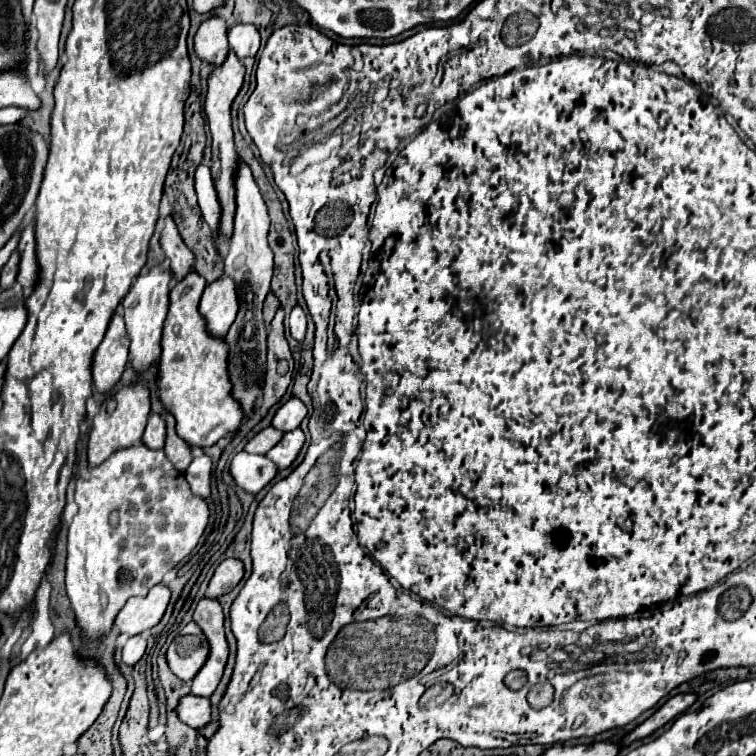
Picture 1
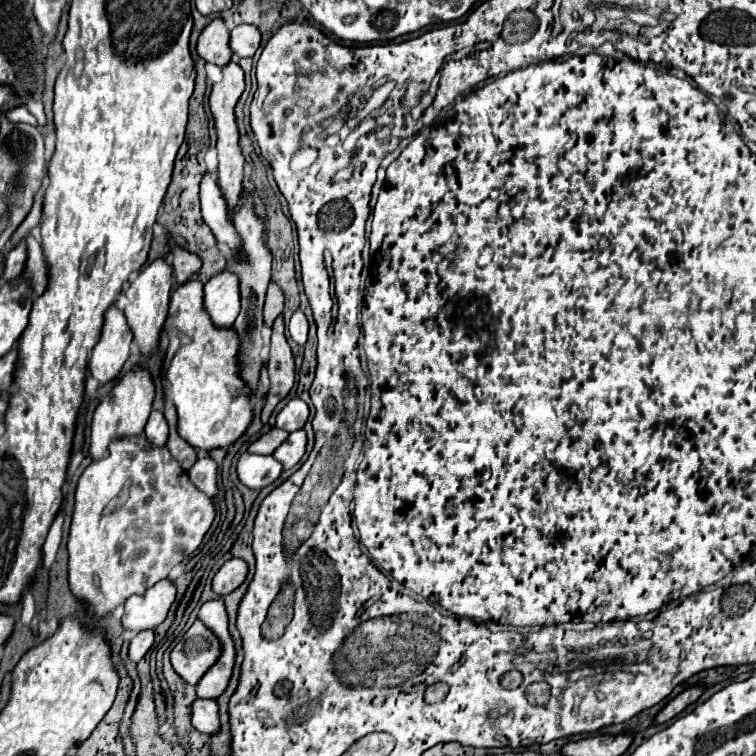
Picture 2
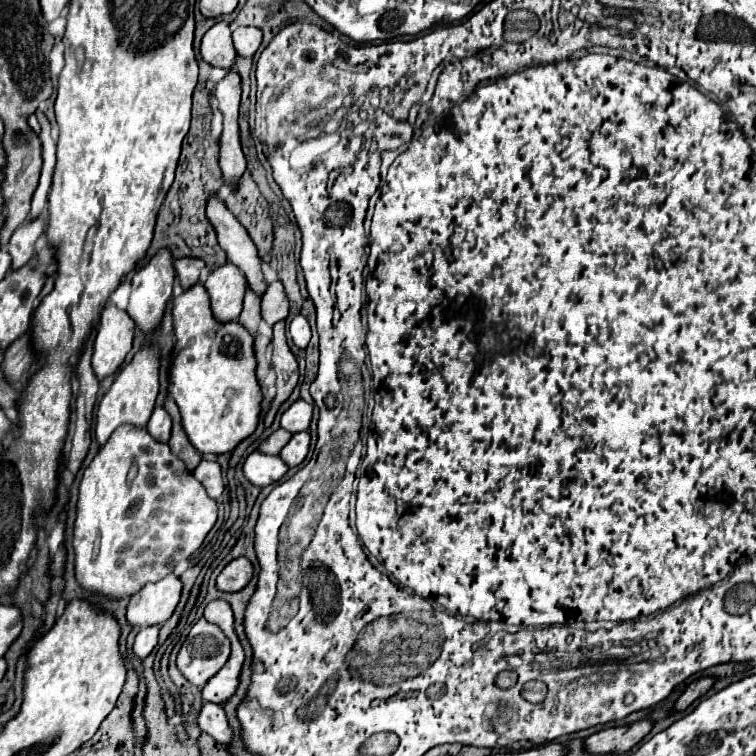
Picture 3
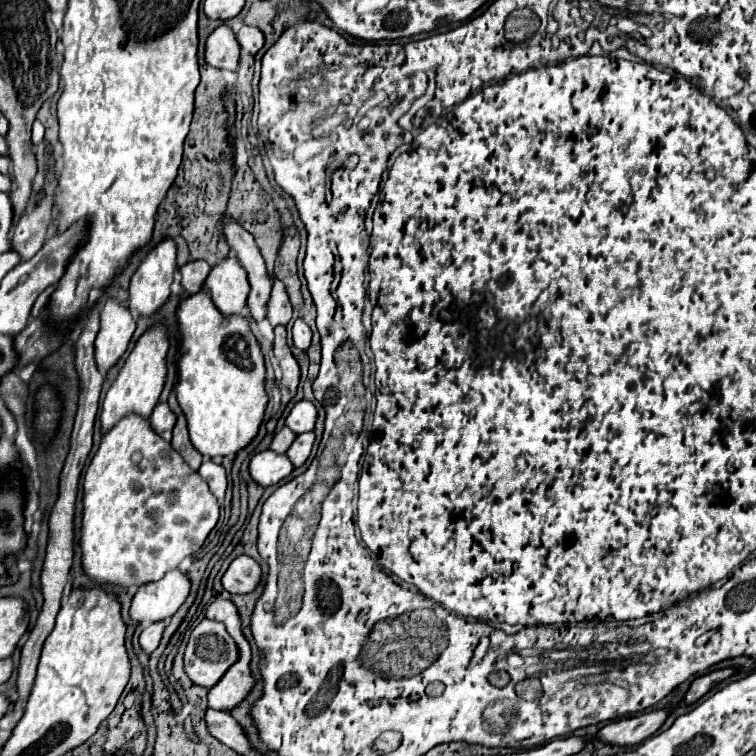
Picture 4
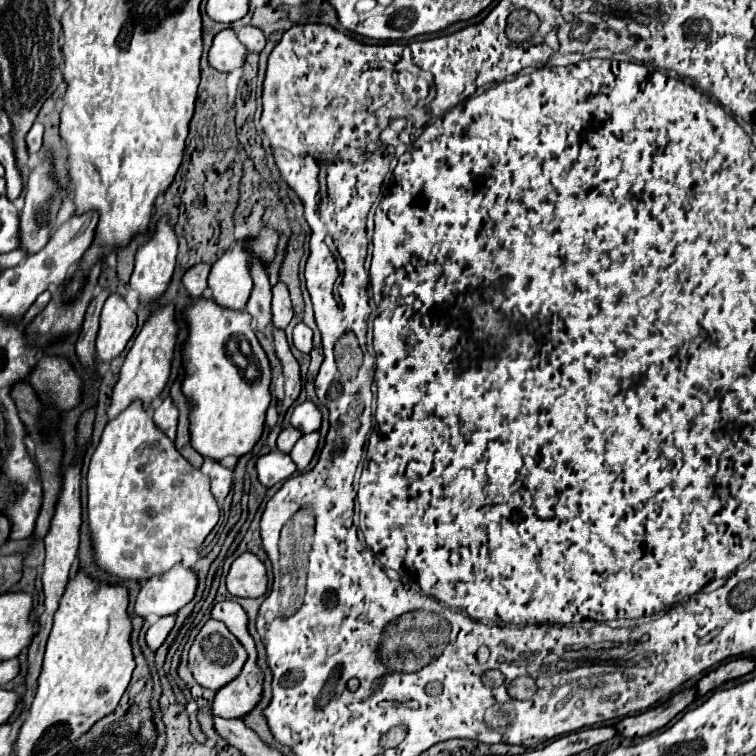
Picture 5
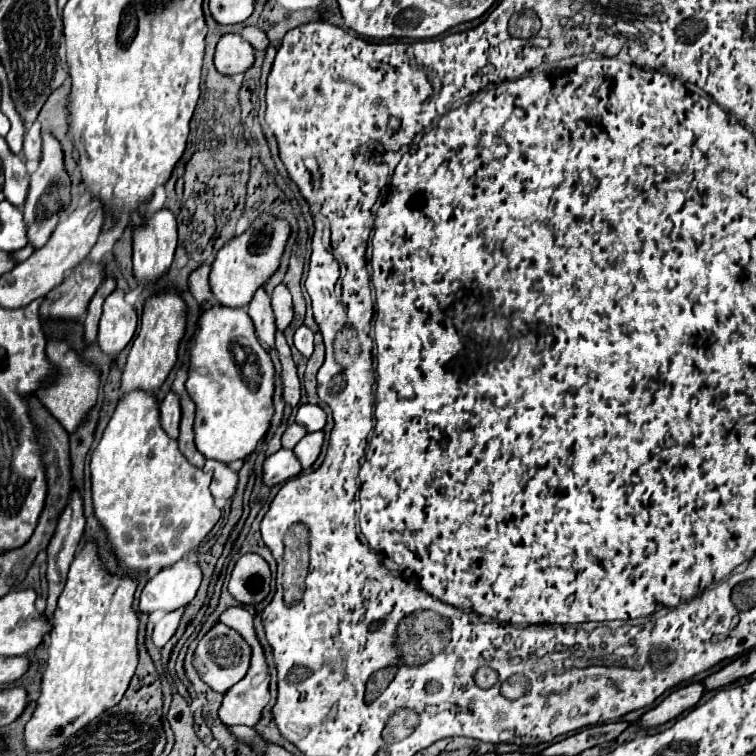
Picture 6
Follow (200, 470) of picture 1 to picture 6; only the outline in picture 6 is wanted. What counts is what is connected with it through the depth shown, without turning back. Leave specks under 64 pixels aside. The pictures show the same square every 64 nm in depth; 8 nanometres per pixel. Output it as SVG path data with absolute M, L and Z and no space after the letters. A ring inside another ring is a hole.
M206 460L204 472L212 472L212 484L210 484L210 492L216 500L224 498L232 498L236 484L238 484L238 474L232 472L224 462L216 462L216 460Z

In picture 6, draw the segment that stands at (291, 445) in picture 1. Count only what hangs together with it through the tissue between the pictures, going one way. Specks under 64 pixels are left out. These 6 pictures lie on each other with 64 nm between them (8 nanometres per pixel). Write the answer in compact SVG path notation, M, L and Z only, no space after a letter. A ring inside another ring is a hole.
M312 432L312 434L306 434L294 448L294 454L296 458L300 460L302 468L310 468L318 454L320 454L320 448L322 448L322 442L324 442L324 432Z

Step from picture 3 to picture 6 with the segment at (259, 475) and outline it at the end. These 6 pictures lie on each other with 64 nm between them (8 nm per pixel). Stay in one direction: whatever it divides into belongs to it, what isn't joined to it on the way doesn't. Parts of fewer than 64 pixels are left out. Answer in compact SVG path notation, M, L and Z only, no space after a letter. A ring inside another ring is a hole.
M278 450L272 456L268 456L262 464L262 482L266 486L274 486L280 482L286 482L302 472L296 456L292 450Z

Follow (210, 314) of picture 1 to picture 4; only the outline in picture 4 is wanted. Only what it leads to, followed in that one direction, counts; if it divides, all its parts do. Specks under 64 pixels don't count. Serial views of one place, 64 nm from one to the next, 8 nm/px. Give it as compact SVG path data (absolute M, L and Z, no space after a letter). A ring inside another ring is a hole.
M228 256L220 264L216 264L210 270L208 280L204 284L214 306L220 310L220 314L224 316L242 314L250 284L244 268L234 256Z

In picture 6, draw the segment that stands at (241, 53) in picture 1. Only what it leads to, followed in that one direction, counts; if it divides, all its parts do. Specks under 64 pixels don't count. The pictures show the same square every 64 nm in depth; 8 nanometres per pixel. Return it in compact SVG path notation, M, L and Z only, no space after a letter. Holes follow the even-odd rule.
M246 26L246 28L240 32L240 36L242 36L246 42L250 42L256 50L266 50L266 48L268 48L268 38L266 38L266 34L264 34L260 28L256 28L256 26Z

